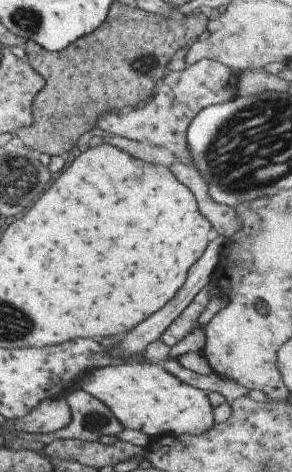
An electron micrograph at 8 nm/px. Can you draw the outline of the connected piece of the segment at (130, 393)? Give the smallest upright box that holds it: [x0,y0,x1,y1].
[81,362,217,439]

